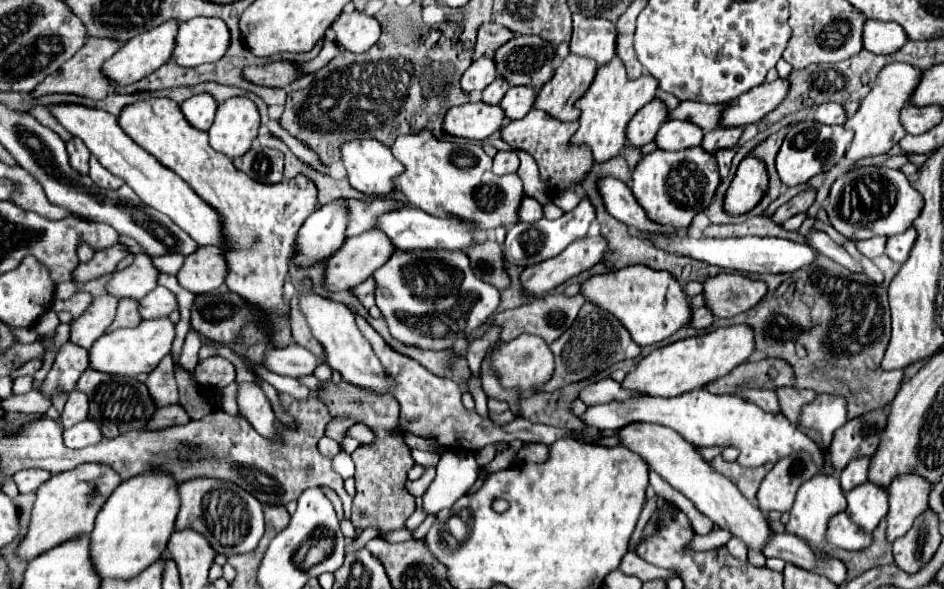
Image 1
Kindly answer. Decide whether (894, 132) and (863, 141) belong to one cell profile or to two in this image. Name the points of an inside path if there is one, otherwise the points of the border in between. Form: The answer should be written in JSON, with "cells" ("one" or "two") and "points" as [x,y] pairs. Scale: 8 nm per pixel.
{"cells":"one","points":[[876,135]]}

